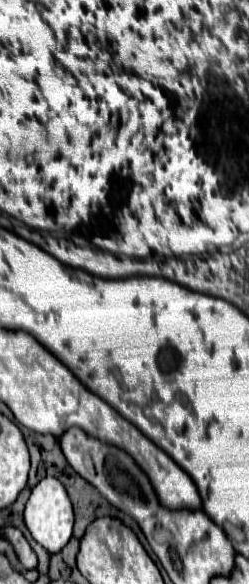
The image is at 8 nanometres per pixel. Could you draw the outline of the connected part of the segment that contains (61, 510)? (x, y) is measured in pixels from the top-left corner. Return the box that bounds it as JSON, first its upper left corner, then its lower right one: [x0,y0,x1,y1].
[25,477,75,553]

